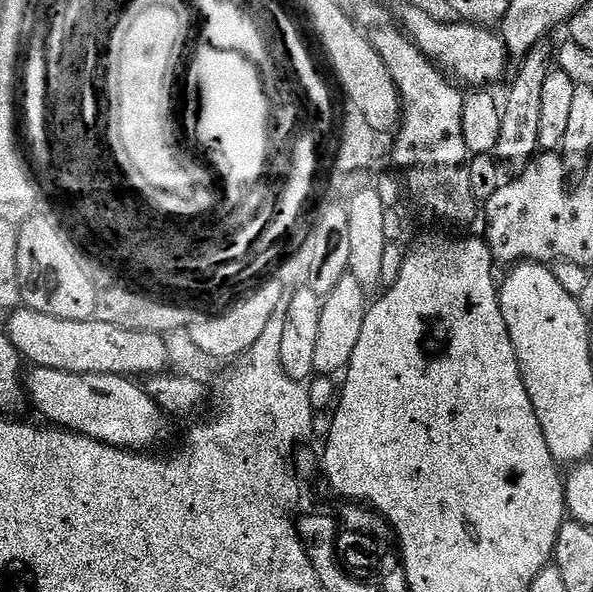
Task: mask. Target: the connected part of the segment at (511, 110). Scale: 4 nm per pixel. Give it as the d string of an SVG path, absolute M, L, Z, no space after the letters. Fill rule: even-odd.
M550 42L538 43L522 60L523 68L515 79L515 84L507 91L507 105L502 108L501 131L493 152L500 164L511 163L516 171L522 171L527 164L540 154L541 137L541 92L545 86L545 77L553 70L553 47ZM551 63L551 64L550 64Z

